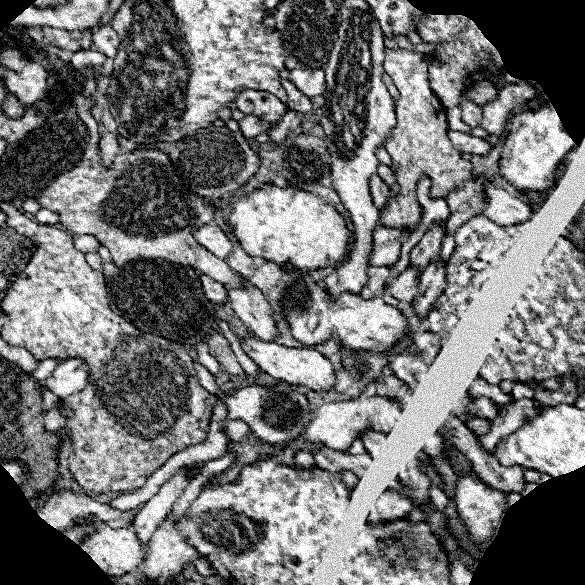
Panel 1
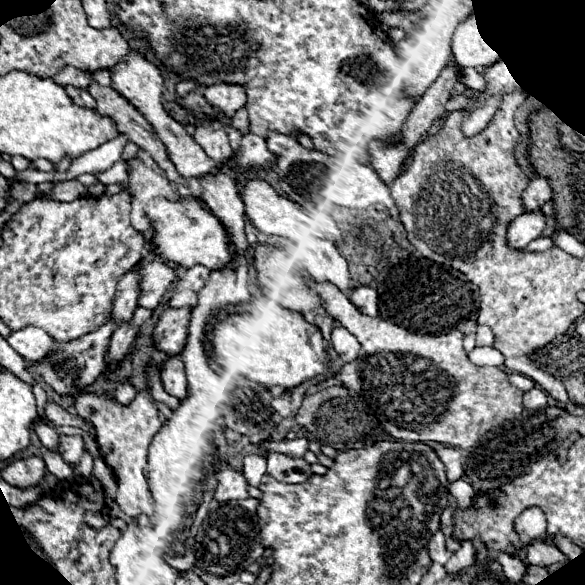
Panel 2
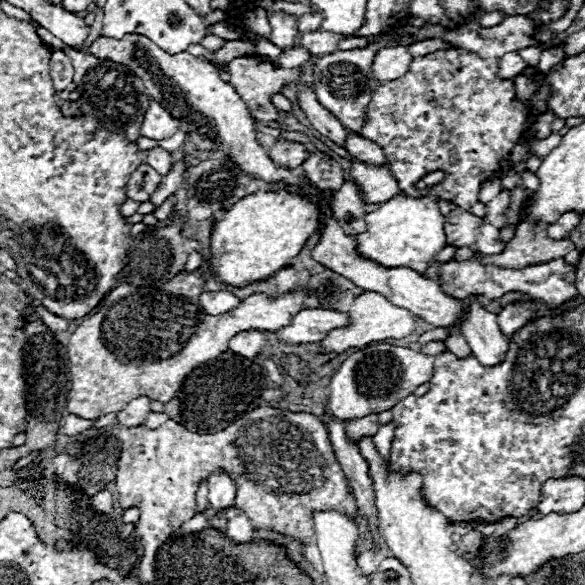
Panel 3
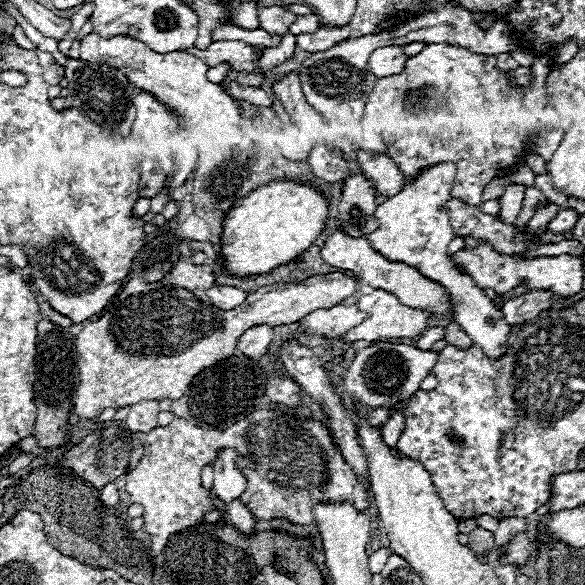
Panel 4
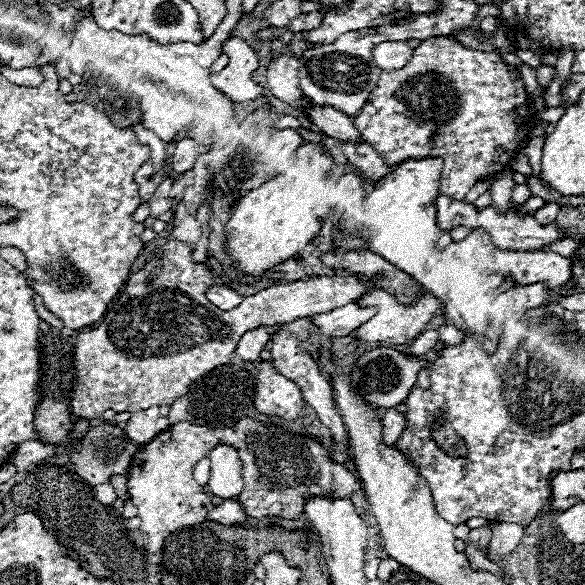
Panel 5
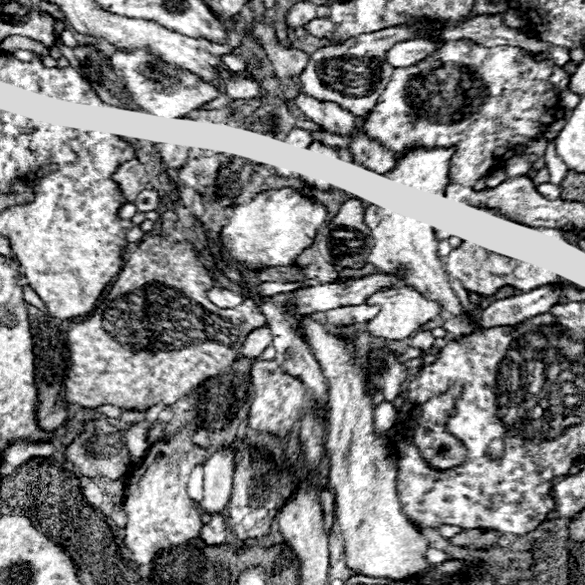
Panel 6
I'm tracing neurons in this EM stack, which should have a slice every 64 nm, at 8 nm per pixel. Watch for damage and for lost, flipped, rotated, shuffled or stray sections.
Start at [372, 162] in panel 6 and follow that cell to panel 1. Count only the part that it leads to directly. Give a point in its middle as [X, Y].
[404, 288]

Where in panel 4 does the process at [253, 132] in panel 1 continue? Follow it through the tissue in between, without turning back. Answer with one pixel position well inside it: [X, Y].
[184, 163]

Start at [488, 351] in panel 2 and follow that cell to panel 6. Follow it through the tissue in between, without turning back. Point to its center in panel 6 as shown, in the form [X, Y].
[136, 438]

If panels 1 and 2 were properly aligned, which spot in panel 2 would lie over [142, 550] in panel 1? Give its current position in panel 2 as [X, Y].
[454, 43]

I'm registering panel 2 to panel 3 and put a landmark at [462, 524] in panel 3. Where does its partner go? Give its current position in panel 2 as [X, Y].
[385, 34]

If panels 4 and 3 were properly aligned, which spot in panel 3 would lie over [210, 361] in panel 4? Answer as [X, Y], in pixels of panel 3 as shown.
[202, 362]

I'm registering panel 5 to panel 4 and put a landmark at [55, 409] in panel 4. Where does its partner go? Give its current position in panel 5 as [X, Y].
[52, 413]

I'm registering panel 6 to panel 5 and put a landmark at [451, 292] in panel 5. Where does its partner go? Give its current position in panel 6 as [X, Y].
[443, 298]

